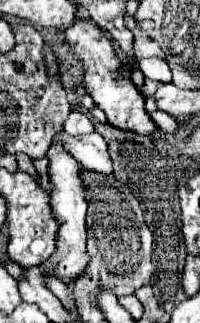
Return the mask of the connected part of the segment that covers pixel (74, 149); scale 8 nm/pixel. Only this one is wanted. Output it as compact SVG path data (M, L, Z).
M66 132L54 136L54 140L62 142L66 146L66 150L90 172L98 172L98 174L114 174L112 172L112 158L106 150L106 142L104 138L94 132L90 136L68 136Z

